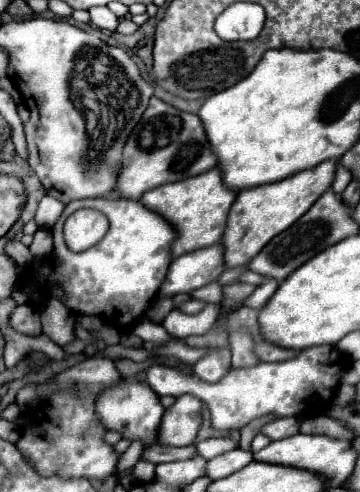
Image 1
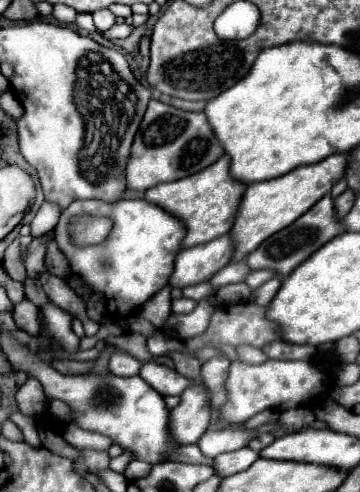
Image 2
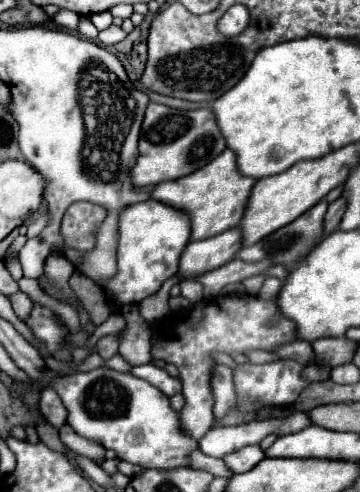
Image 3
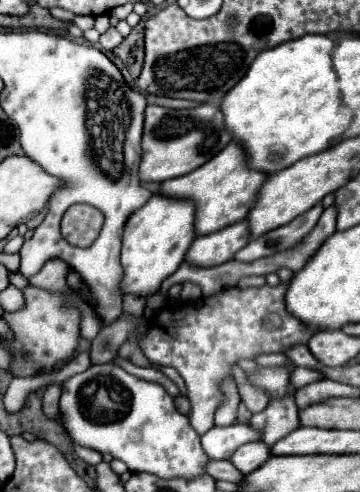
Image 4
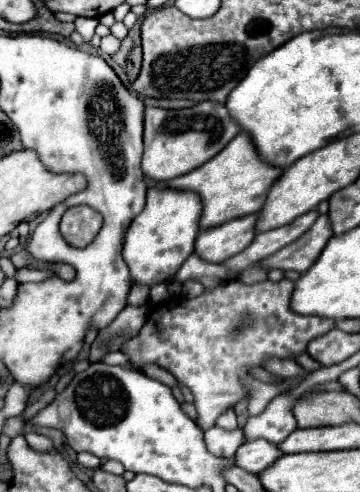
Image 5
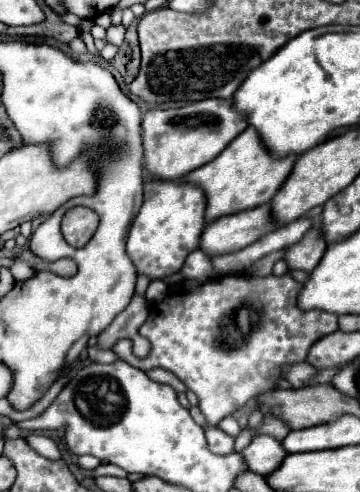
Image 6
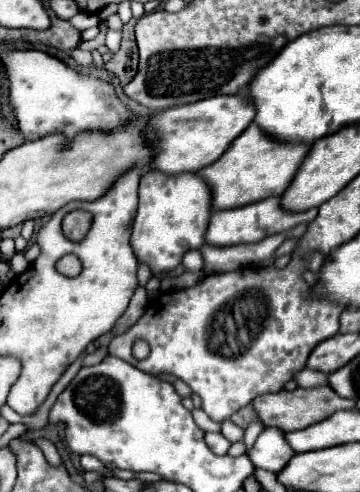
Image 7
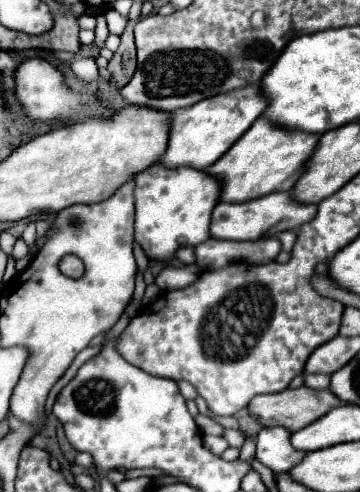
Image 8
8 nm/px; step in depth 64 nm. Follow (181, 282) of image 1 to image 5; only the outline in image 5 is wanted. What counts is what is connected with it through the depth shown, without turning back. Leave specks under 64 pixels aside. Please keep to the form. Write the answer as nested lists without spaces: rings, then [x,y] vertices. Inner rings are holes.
[[[248,214],[244,218],[228,220],[216,228],[202,230],[196,240],[194,252],[214,264],[224,262],[226,258],[242,252],[256,236],[258,214]]]

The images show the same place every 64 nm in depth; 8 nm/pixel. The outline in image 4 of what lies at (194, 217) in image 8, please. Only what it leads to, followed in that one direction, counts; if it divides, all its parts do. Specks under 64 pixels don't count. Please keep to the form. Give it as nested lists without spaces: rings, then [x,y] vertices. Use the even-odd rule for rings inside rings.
[[[152,194],[150,200],[136,210],[126,222],[126,234],[122,240],[122,266],[124,266],[124,280],[122,292],[136,294],[136,296],[150,296],[154,294],[160,284],[178,270],[184,262],[186,252],[196,236],[194,232],[194,212],[196,206],[188,198],[170,198]]]

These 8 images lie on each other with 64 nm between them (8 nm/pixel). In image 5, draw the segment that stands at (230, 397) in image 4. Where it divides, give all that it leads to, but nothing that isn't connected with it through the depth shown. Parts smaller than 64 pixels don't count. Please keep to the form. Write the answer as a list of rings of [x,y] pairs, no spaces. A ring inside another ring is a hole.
[[[226,410],[220,418],[218,418],[218,422],[216,422],[216,426],[220,426],[220,428],[224,428],[224,430],[234,430],[234,428],[238,428],[238,424],[236,424],[236,414],[234,414],[234,410]]]

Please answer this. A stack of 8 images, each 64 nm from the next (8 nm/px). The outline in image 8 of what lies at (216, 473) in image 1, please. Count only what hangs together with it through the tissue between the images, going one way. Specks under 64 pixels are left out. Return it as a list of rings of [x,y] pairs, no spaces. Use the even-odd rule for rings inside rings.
[[[262,428],[256,436],[256,458],[272,472],[288,472],[286,466],[302,462],[306,452],[296,452],[290,444],[290,432],[286,428]]]

